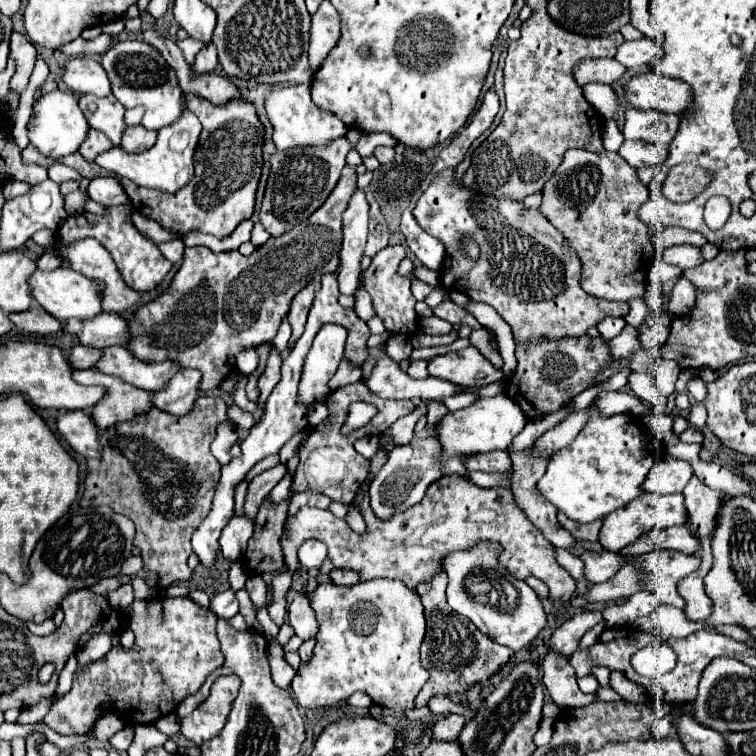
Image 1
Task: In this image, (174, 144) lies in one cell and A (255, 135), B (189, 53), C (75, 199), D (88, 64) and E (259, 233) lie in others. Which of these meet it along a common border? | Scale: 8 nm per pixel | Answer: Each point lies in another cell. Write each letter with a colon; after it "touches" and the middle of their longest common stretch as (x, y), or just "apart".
A: touches (193, 162)
B: apart
C: apart
D: apart
E: apart

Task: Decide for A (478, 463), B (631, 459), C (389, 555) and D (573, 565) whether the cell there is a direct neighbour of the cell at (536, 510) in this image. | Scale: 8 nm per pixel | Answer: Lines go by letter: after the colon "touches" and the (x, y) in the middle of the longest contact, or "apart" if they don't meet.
A: touches (511, 461)
B: touches (540, 491)
C: touches (530, 520)
D: touches (561, 548)

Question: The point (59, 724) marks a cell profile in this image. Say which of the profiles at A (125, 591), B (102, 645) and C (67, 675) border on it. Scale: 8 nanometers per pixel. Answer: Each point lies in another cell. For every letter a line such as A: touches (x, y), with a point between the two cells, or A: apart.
A: touches (129, 604)
B: touches (95, 660)
C: touches (71, 686)

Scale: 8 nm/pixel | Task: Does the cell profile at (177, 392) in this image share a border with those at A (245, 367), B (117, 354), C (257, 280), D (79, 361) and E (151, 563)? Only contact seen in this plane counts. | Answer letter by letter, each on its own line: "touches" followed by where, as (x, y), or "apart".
A: apart
B: touches (167, 382)
C: touches (200, 372)
D: apart
E: touches (178, 415)

